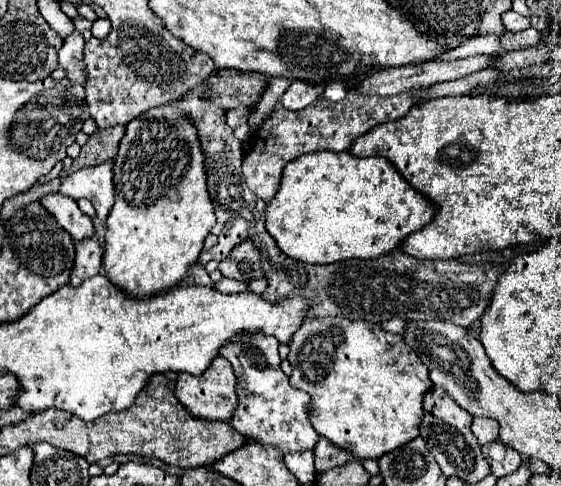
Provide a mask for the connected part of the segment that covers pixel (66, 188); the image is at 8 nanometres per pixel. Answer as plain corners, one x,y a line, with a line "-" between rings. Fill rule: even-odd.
106,160
100,162
98,166
86,166
82,170
76,170
62,178
58,192
74,200
88,198
94,204
98,218
104,222
114,204
112,168
114,168
114,160

